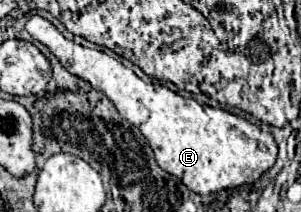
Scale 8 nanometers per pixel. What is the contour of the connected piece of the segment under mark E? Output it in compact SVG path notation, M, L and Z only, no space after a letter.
M32 16L26 22L26 30L34 40L46 44L70 74L90 82L94 90L104 92L120 116L138 126L146 136L158 166L176 176L192 192L204 196L252 184L276 162L278 146L272 134L262 132L260 126L222 108L204 106L194 98L184 98L158 82L144 82L120 60L100 48L88 48L64 38L60 30L42 16Z

